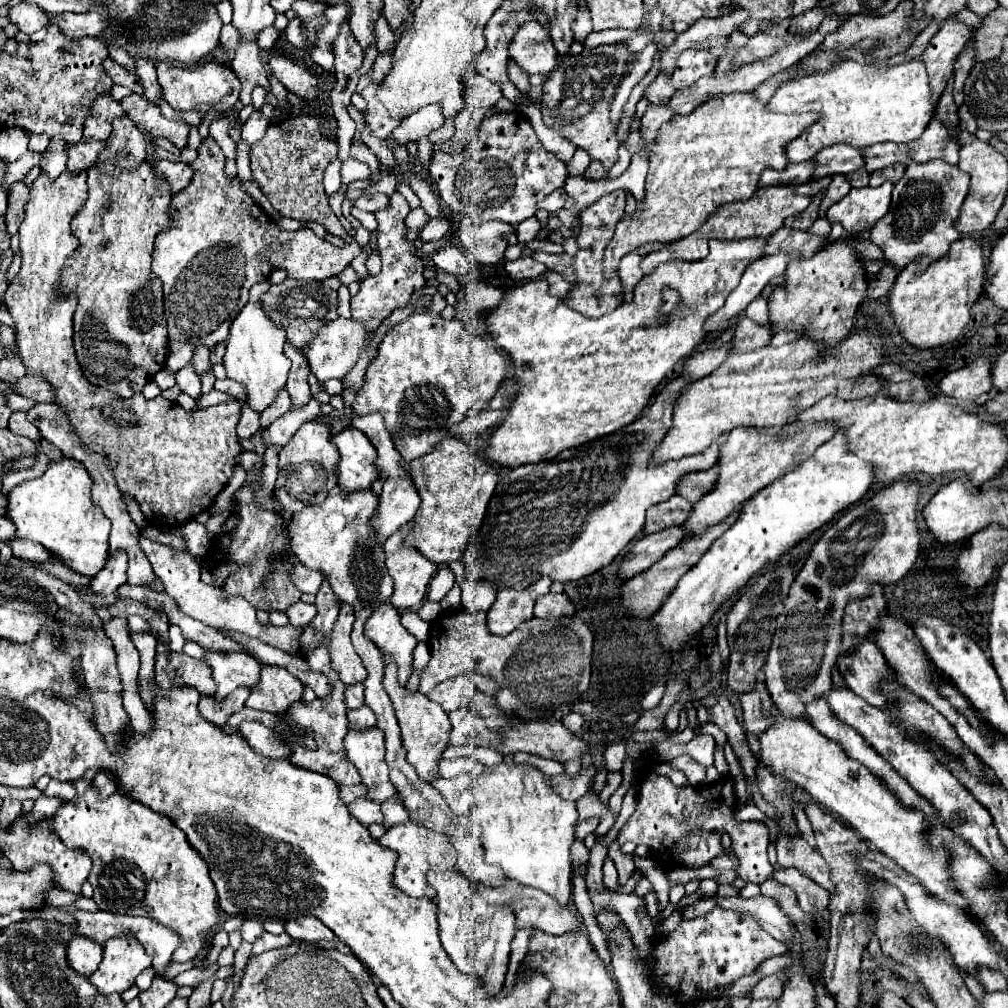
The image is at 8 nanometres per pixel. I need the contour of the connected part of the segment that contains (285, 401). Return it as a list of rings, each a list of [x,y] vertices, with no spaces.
[[[281,388],[279,392],[277,392],[277,398],[273,400],[273,404],[267,408],[267,410],[263,410],[263,414],[261,414],[261,428],[267,428],[271,422],[275,422],[281,414],[285,414],[289,408],[291,408],[291,402],[289,402],[291,398],[289,398],[289,394],[287,394],[287,390],[285,388]]]

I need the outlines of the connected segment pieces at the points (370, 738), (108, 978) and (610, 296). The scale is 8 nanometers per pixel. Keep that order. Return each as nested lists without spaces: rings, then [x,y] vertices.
[[[377,726],[367,730],[349,728],[345,736],[347,758],[359,770],[363,784],[369,788],[367,798],[383,802],[397,790],[389,780],[389,768],[385,762],[385,734]]]
[[[127,932],[107,940],[103,960],[91,974],[91,984],[95,984],[99,994],[125,992],[147,966],[151,966],[151,956],[147,956],[141,942]]]
[[[617,190],[613,194],[601,196],[595,204],[587,206],[581,212],[581,232],[577,236],[579,252],[573,258],[577,280],[575,280],[575,288],[567,294],[565,302],[571,308],[579,310],[581,314],[589,314],[589,318],[603,316],[603,314],[607,314],[607,310],[613,310],[613,306],[621,302],[621,292],[623,290],[621,290],[619,276],[617,274],[611,274],[609,278],[603,276],[603,252],[605,252],[605,246],[609,244],[609,240],[613,238],[617,222],[625,214],[625,202],[627,202],[625,190]]]

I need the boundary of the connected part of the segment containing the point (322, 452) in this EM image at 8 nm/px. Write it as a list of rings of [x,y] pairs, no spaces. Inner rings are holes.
[[[321,420],[303,422],[291,442],[279,452],[279,478],[275,482],[275,498],[289,514],[303,510],[309,504],[321,504],[325,494],[337,486],[339,450],[331,442],[331,430]]]

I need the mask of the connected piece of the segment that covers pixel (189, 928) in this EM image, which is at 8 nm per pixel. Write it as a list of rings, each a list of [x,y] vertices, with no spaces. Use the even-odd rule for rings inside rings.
[[[95,788],[63,804],[59,812],[53,814],[53,830],[67,844],[67,848],[83,848],[93,860],[93,870],[89,882],[95,888],[93,900],[101,910],[129,914],[129,916],[147,916],[177,932],[183,938],[183,944],[175,950],[175,962],[187,962],[201,952],[211,938],[211,932],[223,922],[223,910],[219,908],[217,890],[209,876],[205,858],[189,844],[183,830],[179,830],[171,818],[147,810],[141,802],[131,802],[131,798],[115,792],[107,802],[101,802],[95,794]]]

